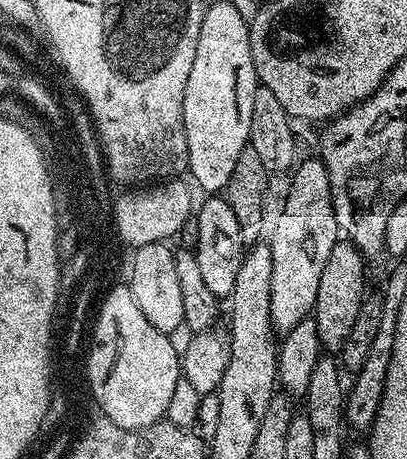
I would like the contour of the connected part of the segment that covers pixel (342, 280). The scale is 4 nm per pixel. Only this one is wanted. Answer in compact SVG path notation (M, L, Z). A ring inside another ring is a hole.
M339 242L327 257L327 266L323 266L323 278L319 278L319 294L311 318L319 326L321 347L326 353L340 353L343 342L347 342L347 334L351 334L351 326L355 326L355 318L359 318L359 310L367 299L365 264L366 257L355 245Z

